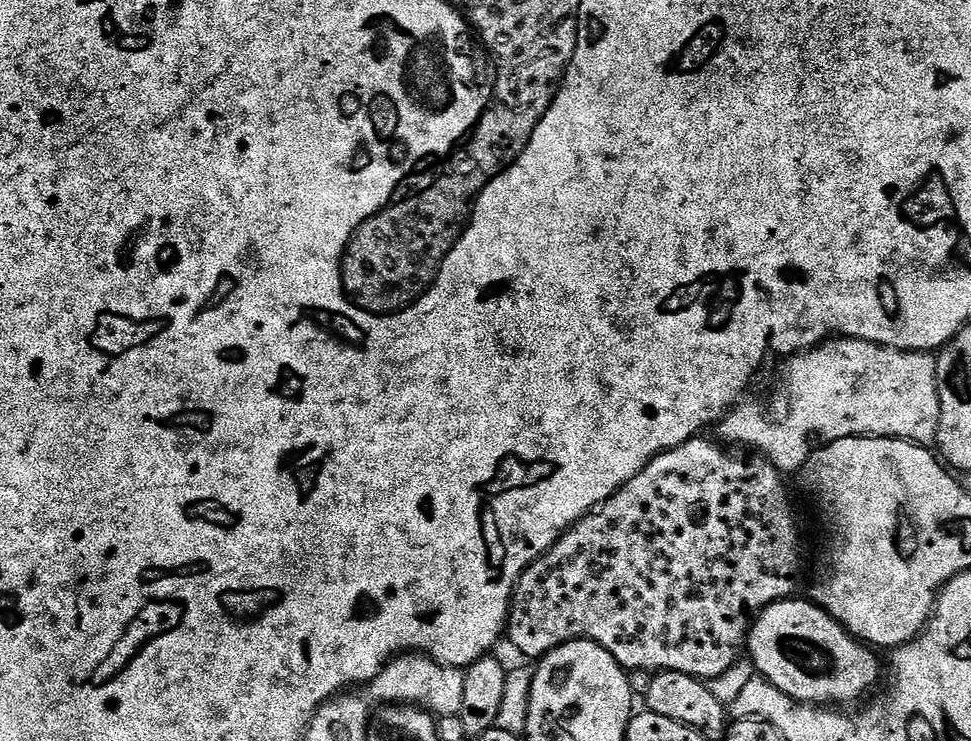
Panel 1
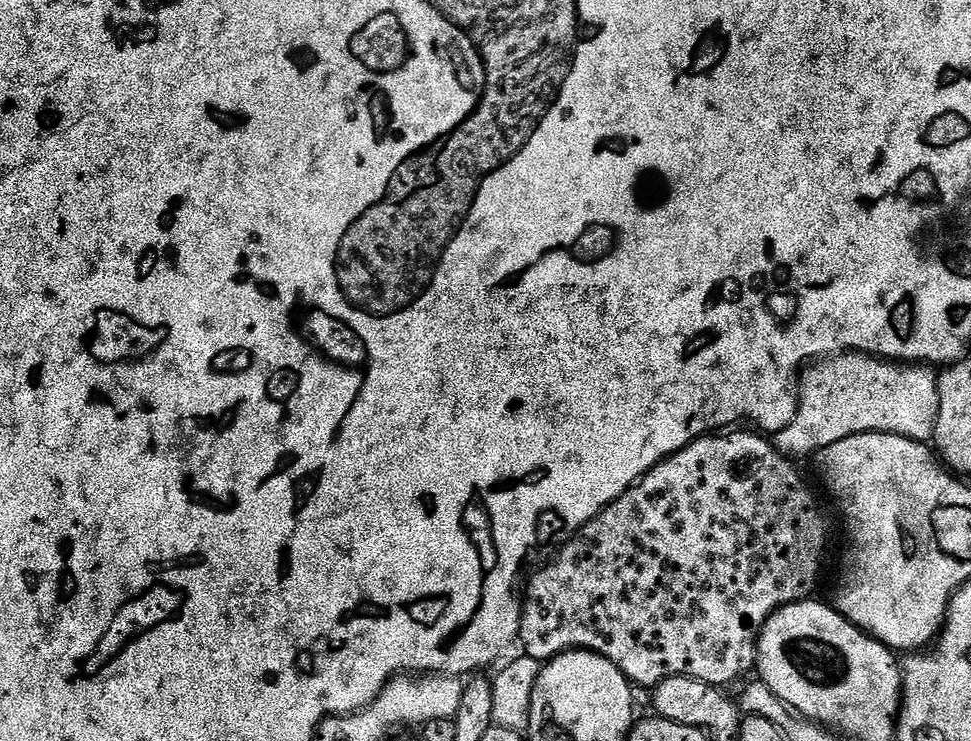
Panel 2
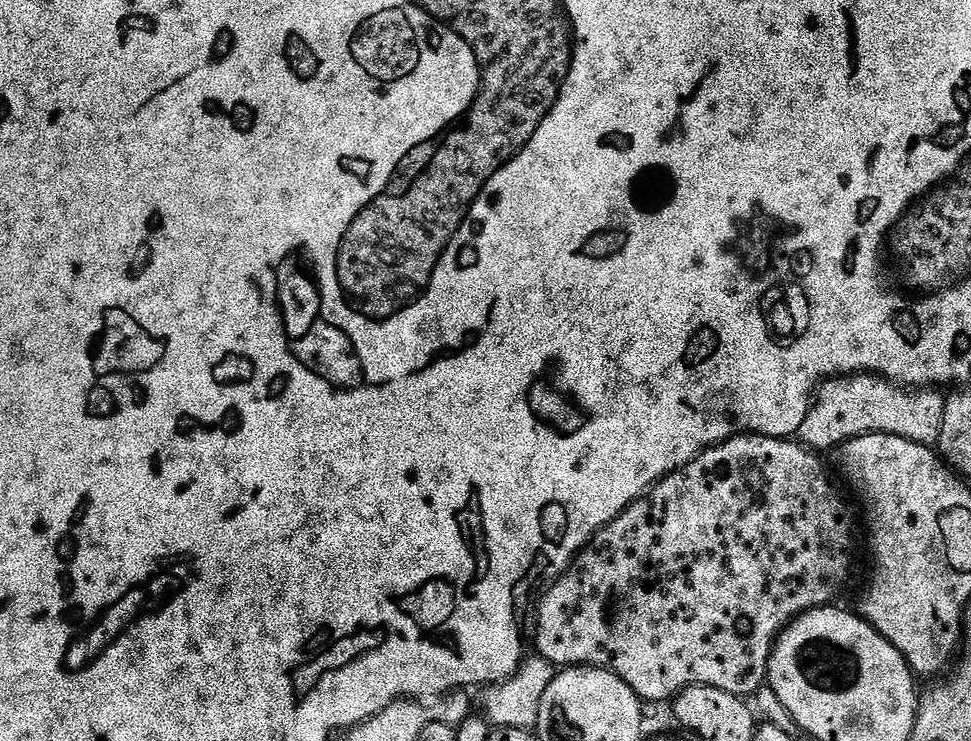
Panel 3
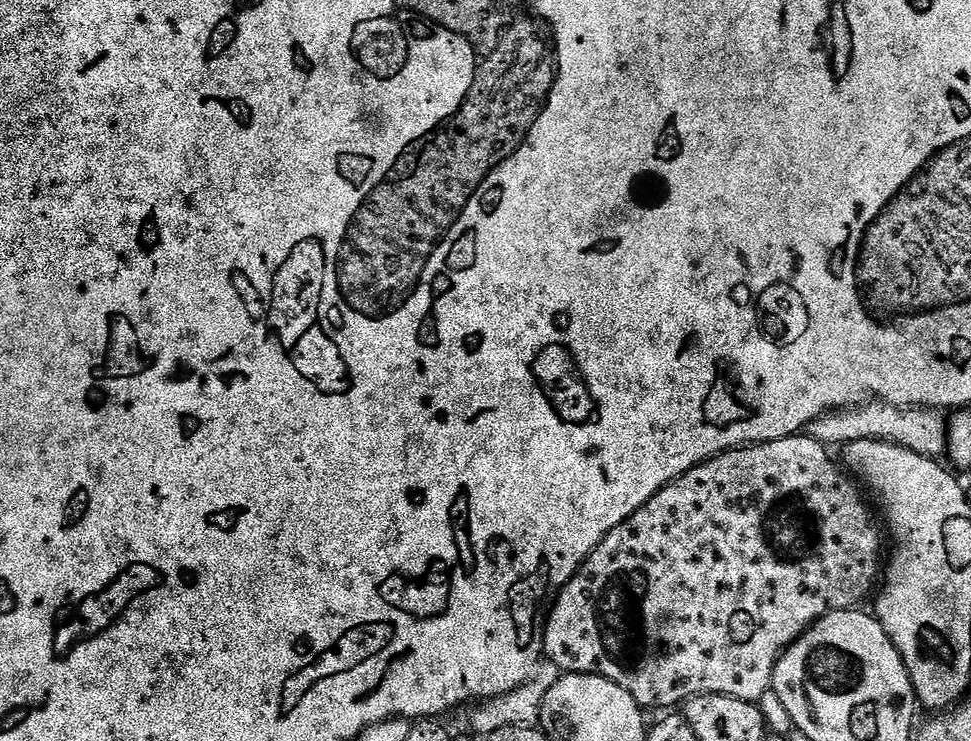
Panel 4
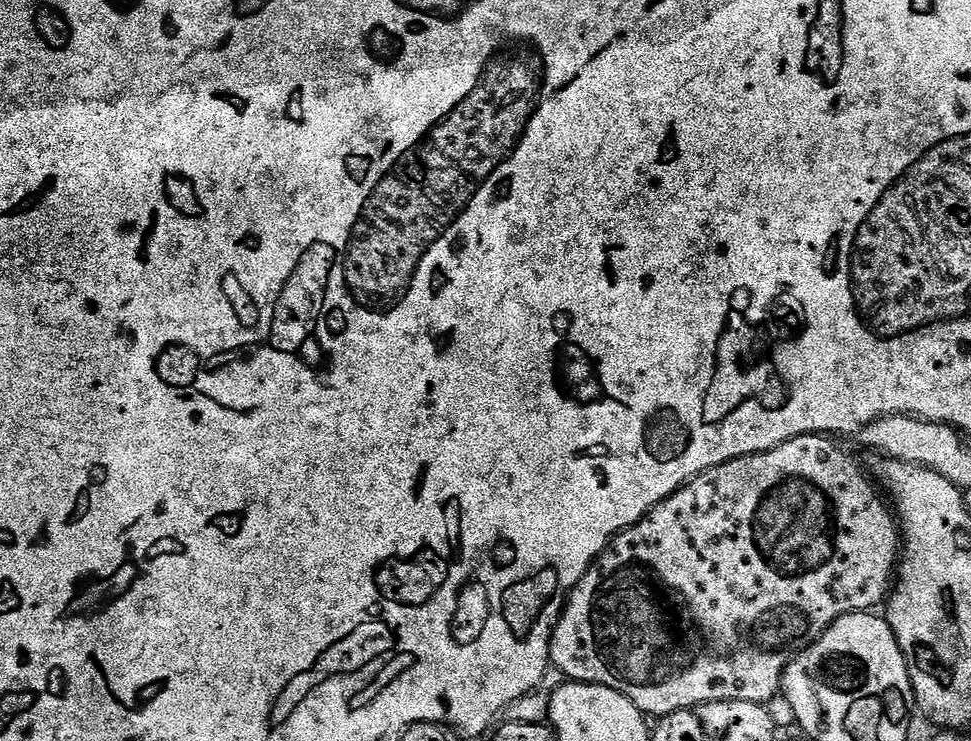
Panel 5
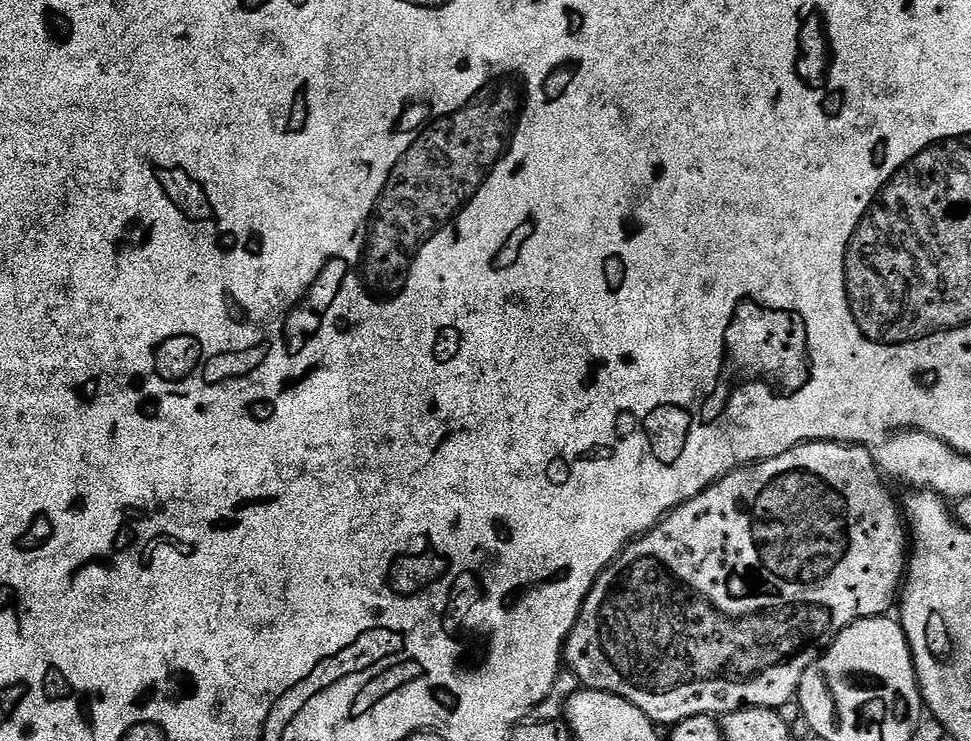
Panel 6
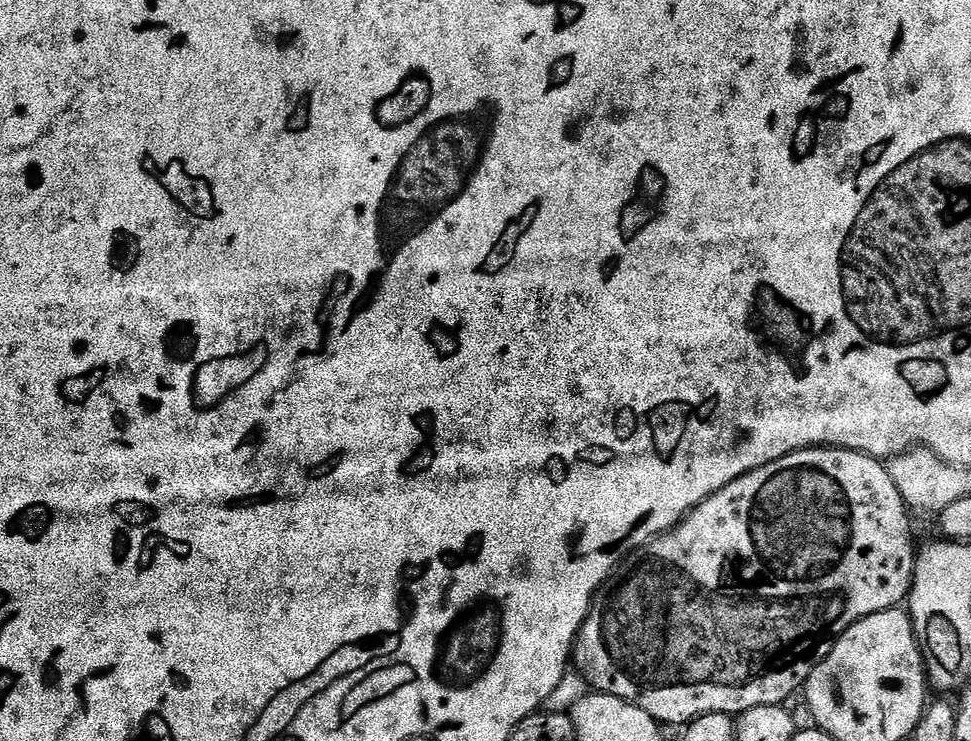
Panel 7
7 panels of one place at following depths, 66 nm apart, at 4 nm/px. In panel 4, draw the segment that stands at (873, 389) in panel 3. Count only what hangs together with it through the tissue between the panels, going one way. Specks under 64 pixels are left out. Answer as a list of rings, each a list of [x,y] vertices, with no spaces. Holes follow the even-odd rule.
[[[853,406],[821,416],[810,425],[810,435],[825,446],[843,446],[851,440],[891,440],[923,456],[929,455],[928,440],[947,441],[948,420],[943,411],[935,408],[902,408],[899,406]]]

